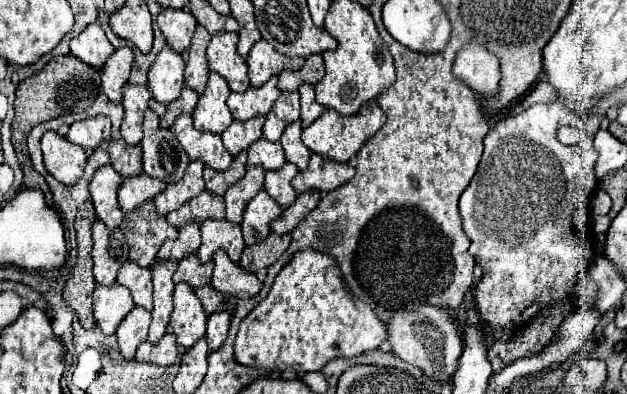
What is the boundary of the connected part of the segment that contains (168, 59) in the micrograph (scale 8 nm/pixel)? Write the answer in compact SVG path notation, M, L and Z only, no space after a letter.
M165 46L157 56L155 64L151 66L147 82L157 102L167 106L179 98L179 92L183 90L183 70L185 70L183 58L173 48Z

